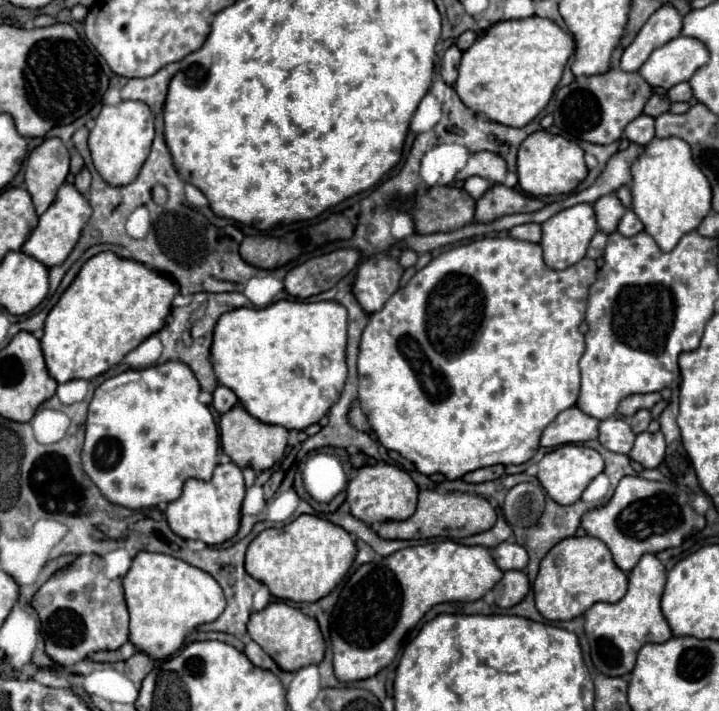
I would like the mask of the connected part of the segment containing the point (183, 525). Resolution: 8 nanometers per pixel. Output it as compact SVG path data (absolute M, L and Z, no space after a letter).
M233 462L219 464L209 482L195 480L195 478L185 480L181 496L167 504L165 510L167 524L177 536L185 540L203 540L209 546L223 544L225 540L237 534L239 512L241 512L239 498L243 502L243 496L245 496L245 484L243 484L241 468L235 466Z

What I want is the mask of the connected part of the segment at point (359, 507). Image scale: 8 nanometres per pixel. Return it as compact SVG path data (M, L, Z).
M381 462L357 470L357 474L347 484L347 504L351 508L351 514L369 526L387 520L407 520L415 512L417 492L417 484L407 472Z

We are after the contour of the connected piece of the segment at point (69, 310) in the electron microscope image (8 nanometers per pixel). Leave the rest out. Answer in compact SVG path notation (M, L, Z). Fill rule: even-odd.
M101 252L89 258L45 320L45 336L41 338L41 348L51 378L55 378L59 384L77 378L91 380L119 364L147 336L161 330L165 318L169 316L173 294L179 294L179 286L171 278L135 260L119 258L113 252Z

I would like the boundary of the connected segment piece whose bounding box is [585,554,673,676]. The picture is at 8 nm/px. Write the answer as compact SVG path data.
M645 554L629 574L629 590L615 604L593 604L585 612L585 634L591 644L591 660L599 672L607 676L625 676L633 670L637 652L641 646L655 642L667 642L673 634L661 614L661 594L665 588L665 566L657 560L655 554Z

